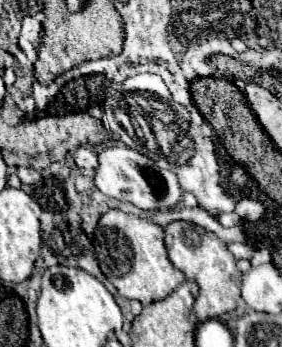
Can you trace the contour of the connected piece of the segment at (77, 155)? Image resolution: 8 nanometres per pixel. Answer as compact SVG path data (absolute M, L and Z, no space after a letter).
M78 147L74 151L74 163L84 169L96 169L98 167L98 153L88 147Z

